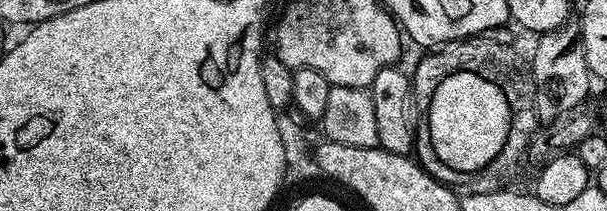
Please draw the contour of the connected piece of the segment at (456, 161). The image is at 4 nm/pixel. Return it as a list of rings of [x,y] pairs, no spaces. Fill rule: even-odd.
[[[458,71],[446,76],[434,92],[428,110],[430,116],[430,140],[438,160],[467,176],[491,164],[502,152],[510,132],[511,109],[503,95],[490,80],[470,71]],[[496,110],[496,114],[494,113]]]

